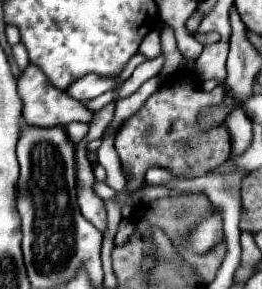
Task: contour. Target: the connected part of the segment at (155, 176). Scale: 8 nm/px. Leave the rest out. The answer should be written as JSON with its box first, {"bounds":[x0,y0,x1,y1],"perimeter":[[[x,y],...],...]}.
{"bounds":[146,167,176,185],"perimeter":[[[152,167],[146,171],[146,181],[150,185],[162,185],[164,181],[176,181],[176,177],[170,171],[164,171],[162,167]]]}

